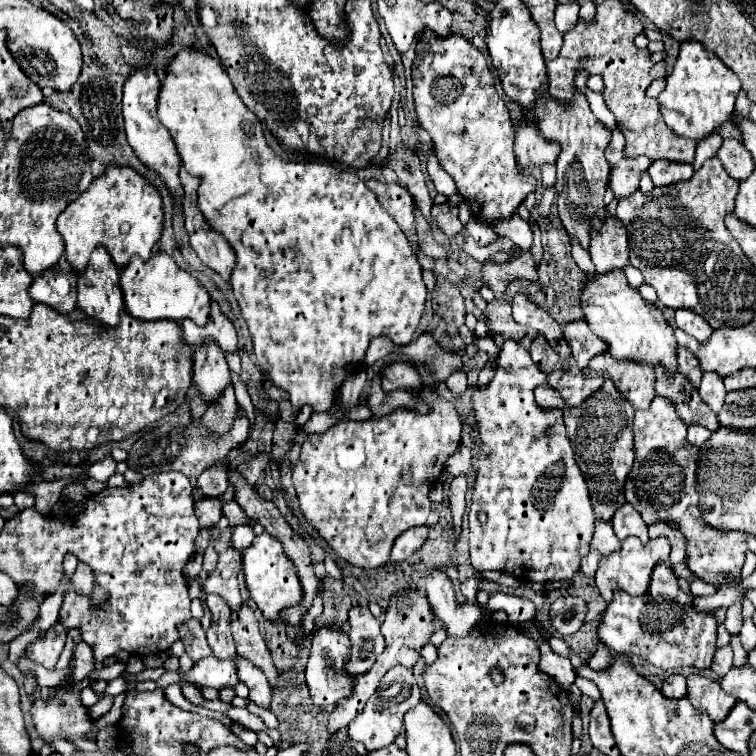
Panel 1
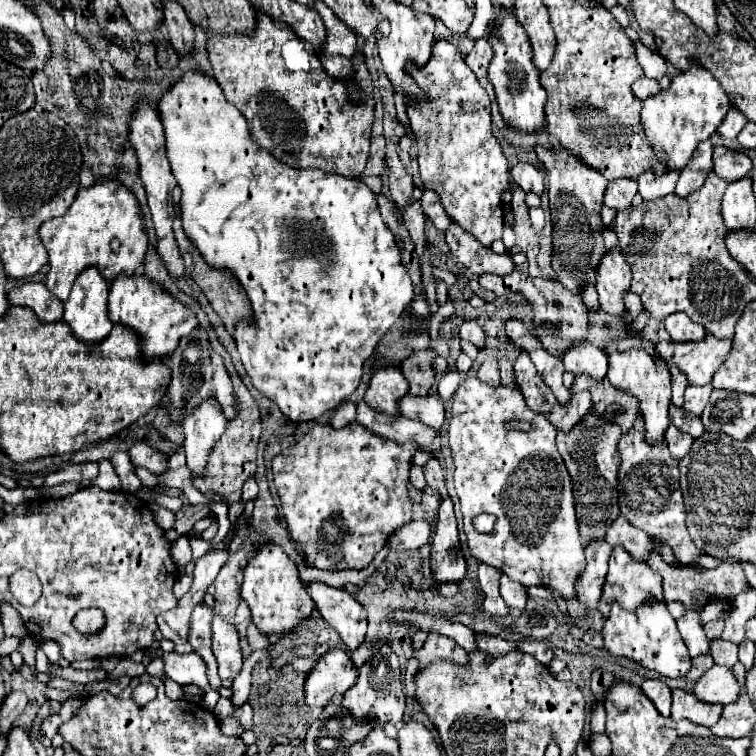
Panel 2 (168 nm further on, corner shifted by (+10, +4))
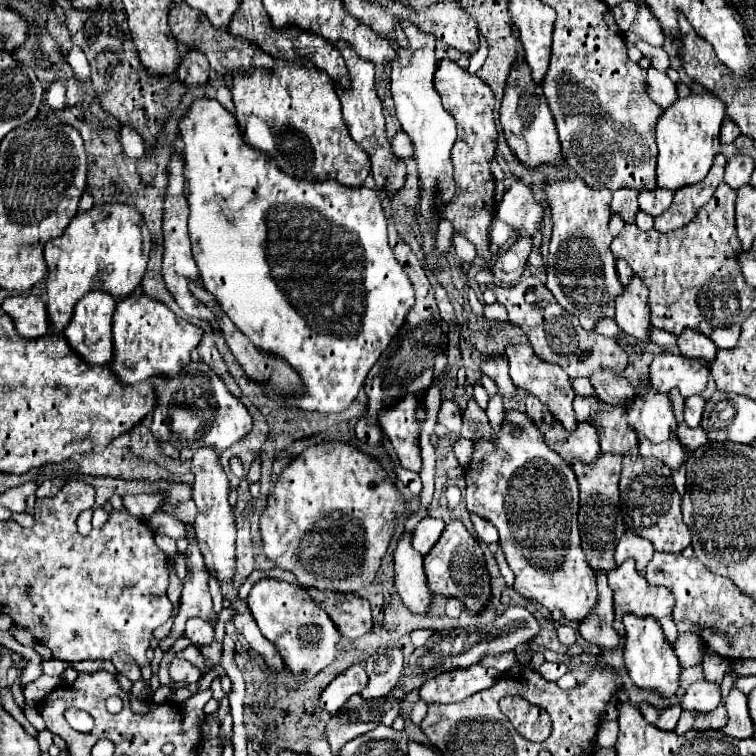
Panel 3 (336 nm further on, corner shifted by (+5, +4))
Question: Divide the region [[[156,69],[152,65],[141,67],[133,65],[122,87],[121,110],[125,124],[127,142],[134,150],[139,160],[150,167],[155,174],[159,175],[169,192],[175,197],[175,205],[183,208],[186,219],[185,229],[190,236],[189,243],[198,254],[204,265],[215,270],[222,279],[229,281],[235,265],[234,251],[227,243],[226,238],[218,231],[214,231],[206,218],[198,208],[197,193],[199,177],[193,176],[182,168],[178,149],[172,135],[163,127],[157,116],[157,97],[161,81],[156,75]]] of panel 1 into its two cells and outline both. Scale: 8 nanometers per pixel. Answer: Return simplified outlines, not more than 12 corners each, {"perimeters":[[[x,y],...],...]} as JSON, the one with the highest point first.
{"perimeters":[[[133,65],[122,87],[127,142],[180,206],[181,159],[157,116],[161,81]],[[183,168],[180,206],[189,243],[229,281],[234,251],[199,211],[200,179]]]}

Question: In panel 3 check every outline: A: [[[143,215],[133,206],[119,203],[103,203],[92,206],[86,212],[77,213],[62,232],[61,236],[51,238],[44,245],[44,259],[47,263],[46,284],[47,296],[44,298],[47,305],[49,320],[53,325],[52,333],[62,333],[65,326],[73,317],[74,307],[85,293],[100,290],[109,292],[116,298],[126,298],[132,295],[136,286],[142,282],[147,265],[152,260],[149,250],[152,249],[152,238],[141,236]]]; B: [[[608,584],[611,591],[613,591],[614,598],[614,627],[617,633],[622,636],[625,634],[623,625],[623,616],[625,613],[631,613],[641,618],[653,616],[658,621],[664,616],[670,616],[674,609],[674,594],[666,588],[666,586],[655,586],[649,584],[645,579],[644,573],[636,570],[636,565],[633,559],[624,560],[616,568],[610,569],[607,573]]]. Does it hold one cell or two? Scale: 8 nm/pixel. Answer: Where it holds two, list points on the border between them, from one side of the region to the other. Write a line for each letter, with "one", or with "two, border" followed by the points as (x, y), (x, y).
A: one
B: one

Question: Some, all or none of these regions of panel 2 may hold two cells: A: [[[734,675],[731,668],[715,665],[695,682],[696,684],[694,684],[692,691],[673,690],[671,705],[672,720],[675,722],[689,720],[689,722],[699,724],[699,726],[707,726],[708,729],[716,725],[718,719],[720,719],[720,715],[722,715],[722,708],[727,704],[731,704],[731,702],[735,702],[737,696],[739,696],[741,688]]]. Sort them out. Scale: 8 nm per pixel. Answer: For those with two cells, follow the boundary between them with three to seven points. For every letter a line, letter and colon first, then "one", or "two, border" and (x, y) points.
A: two, border (692, 691), (691, 693), (703, 702), (719, 703), (723, 706)

